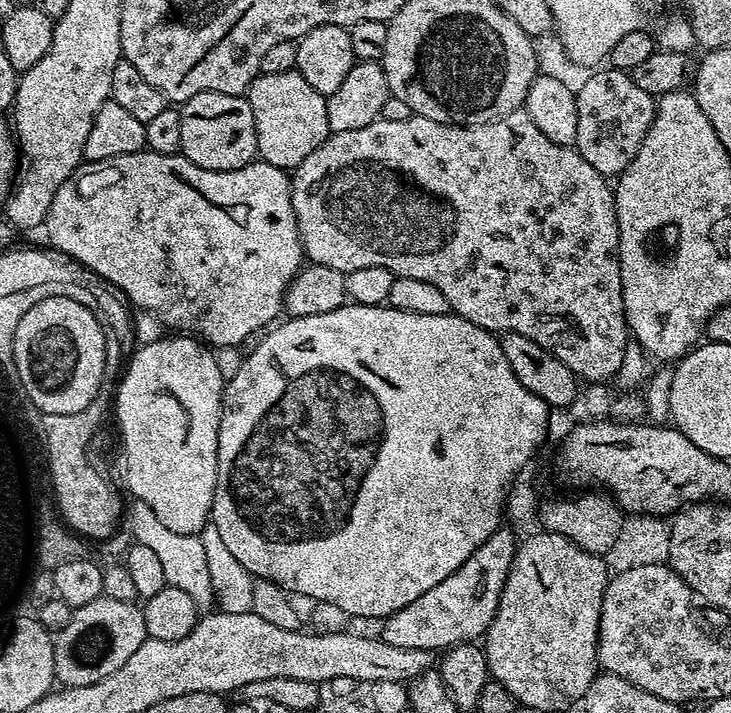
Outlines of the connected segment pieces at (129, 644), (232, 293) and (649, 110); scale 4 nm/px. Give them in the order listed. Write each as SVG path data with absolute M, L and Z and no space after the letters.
M101 594L94 598L94 602L86 602L86 606L72 609L70 622L54 636L54 670L56 671L57 681L63 687L77 688L78 686L90 686L94 682L102 682L114 670L118 670L126 663L126 658L142 646L142 642L148 639L144 613L135 603L127 604L118 598L110 598Z
M138 151L115 156L109 160L81 163L71 178L62 182L62 186L58 186L58 194L54 194L54 202L50 202L46 229L48 228L48 240L53 245L49 245L57 253L83 264L101 281L115 286L132 304L133 302L137 304L135 306L137 309L154 313L164 323L165 329L175 330L180 334L195 334L203 343L216 348L243 345L243 340L251 332L258 331L263 324L271 325L277 319L275 316L281 315L284 307L284 291L306 260L292 205L289 173L278 166L270 166L263 162L253 162L244 168L229 172L202 170L202 166L194 166L194 162L190 162L183 154L163 156L149 151L148 156L144 155L143 151Z
M611 66L605 67L605 72L596 72L581 88L575 89L576 105L578 106L578 130L576 131L576 151L594 166L605 178L619 177L620 173L630 166L634 154L638 154L638 146L642 146L642 138L646 136L652 119L656 113L656 100L646 90L642 90L633 82L627 71Z

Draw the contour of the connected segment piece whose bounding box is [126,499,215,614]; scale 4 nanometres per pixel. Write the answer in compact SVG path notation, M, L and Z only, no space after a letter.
M133 499L130 510L126 512L126 524L130 527L135 543L149 546L150 550L161 561L162 570L165 571L169 587L185 591L193 599L195 608L199 613L209 613L214 606L215 596L213 587L210 586L210 574L207 569L206 552L203 539L197 535L176 534L167 529L155 517L154 510L141 500Z

